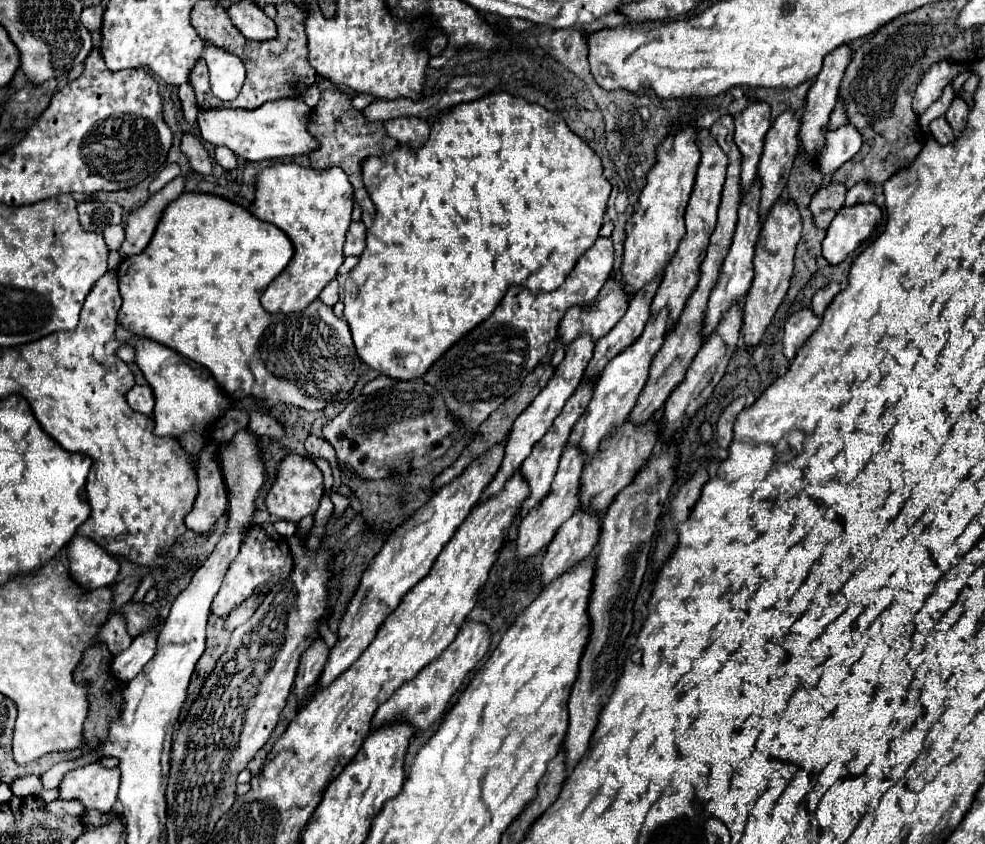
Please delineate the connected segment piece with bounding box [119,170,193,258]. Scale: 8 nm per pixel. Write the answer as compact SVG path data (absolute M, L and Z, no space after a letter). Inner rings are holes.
M193 170L181 172L165 188L155 192L141 208L137 208L135 212L129 214L129 220L127 220L127 226L125 226L125 240L119 248L119 254L123 258L143 252L143 248L149 244L149 240L155 232L155 226L161 218L163 208L185 190L185 182L187 182L189 174L193 174Z

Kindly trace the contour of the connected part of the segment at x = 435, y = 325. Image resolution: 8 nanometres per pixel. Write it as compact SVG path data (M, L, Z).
M505 92L455 106L451 114L435 122L429 140L417 152L407 150L405 146L397 146L397 150L387 156L373 156L365 160L363 182L377 208L377 216L373 226L367 230L367 246L361 254L361 260L351 270L345 282L343 316L349 322L359 358L373 370L393 380L411 380L425 376L425 370L429 370L429 366L433 366L433 362L437 362L437 358L445 354L445 350L449 350L449 346L453 346L457 338L465 338L465 334L469 334L473 326L479 326L481 322L485 322L485 318L489 318L489 314L493 314L497 304L501 304L501 298L507 294L509 286L523 286L531 292L557 290L575 268L575 262L581 258L581 254L585 254L585 250L593 246L593 240L597 240L611 194L611 184L603 176L601 160L579 136L575 136L567 128L563 118L551 114L539 104L529 104L523 98L513 98Z

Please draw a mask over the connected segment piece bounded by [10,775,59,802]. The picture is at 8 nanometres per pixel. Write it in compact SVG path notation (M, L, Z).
M27 775L21 778L17 778L10 788L15 796L28 796L35 795L40 796L45 802L51 802L55 798L59 798L57 794L57 788L51 790L45 790L42 787L40 777L35 775Z

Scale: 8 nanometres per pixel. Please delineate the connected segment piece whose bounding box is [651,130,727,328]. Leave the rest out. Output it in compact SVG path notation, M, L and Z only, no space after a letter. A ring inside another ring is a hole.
M699 130L697 132L697 148L701 152L701 160L697 166L697 174L695 174L695 186L685 210L685 228L687 234L681 240L673 260L669 262L663 282L653 298L651 304L651 316L657 316L657 312L661 312L663 308L669 310L669 320L671 320L671 328L677 322L677 316L681 316L683 308L685 308L685 300L693 294L693 290L697 288L699 282L699 274L701 274L701 262L705 258L705 250L709 244L709 236L715 228L717 222L717 210L719 210L721 193L725 182L725 170L727 170L727 156L725 152L721 152L719 144L715 142L715 138L709 134L709 130Z

